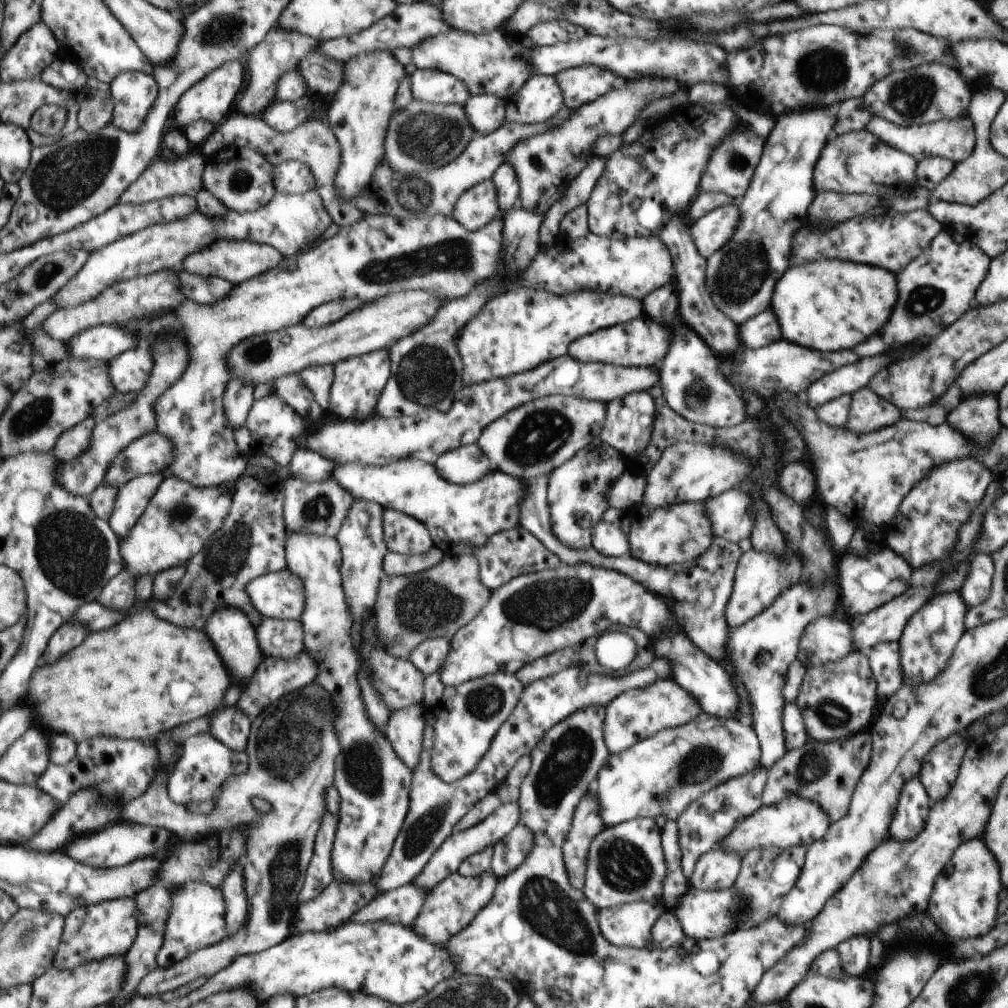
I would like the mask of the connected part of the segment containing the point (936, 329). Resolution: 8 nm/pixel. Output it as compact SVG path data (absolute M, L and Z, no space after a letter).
M943 229L914 262L896 274L902 298L898 298L898 310L890 316L890 330L872 334L862 346L856 346L854 352L864 358L894 346L908 345L919 338L931 340L940 336L974 307L976 292L988 276L990 264L992 259L977 243L957 242L948 230Z

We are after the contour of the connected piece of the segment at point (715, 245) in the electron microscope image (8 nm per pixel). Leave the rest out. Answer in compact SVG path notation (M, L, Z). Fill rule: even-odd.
M739 200L726 206L715 208L694 222L690 227L692 242L704 258L710 258L714 253L730 242L738 230L741 221L741 211L738 210Z

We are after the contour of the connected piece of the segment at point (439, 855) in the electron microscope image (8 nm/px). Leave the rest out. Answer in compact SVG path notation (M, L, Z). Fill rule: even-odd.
M506 804L506 806L500 806L498 810L494 810L494 814L490 814L490 816L486 818L484 822L480 822L478 826L472 826L472 828L468 830L452 833L441 848L433 854L432 860L425 866L424 872L417 878L414 878L414 886L426 890L427 893L433 891L434 886L440 885L441 882L446 880L446 877L457 872L466 858L470 858L470 856L474 856L474 854L486 850L488 846L494 848L498 842L502 842L502 838L508 837L520 820L519 814L519 804Z

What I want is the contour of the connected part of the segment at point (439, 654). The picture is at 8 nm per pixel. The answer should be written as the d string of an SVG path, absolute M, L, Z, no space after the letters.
M446 637L426 639L413 650L409 661L426 677L442 666L451 648Z

